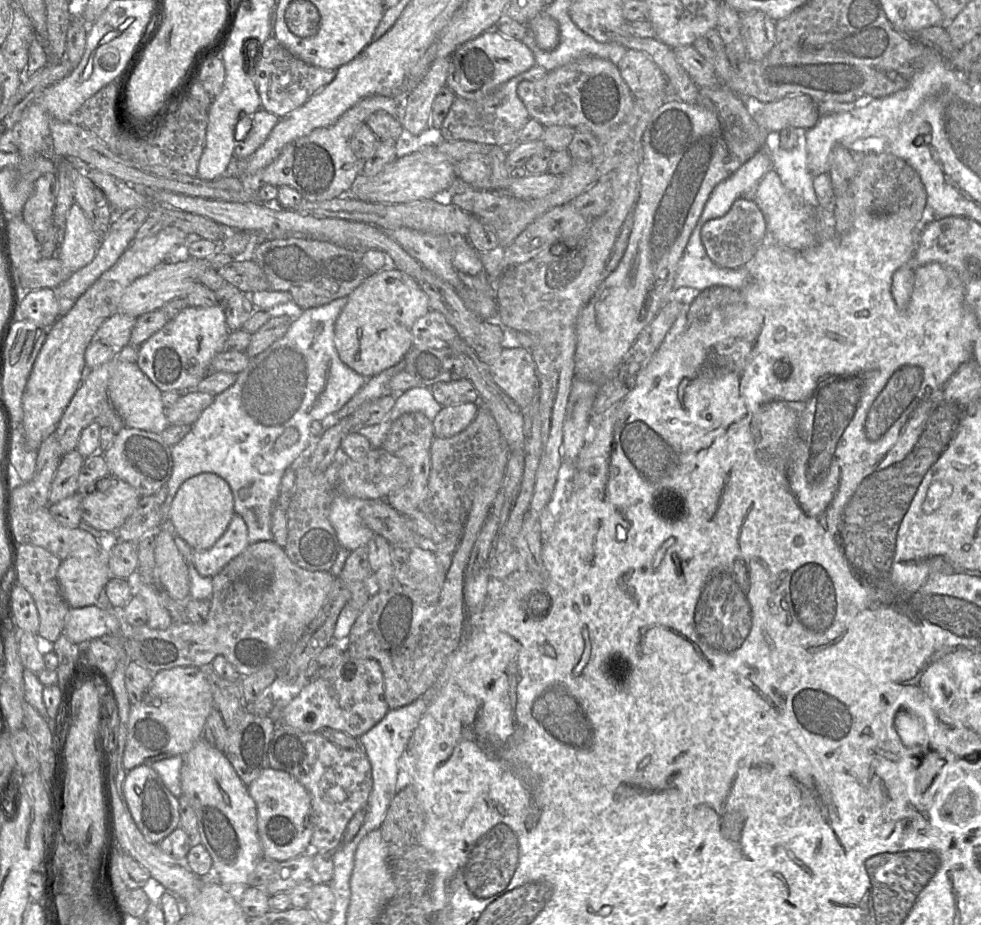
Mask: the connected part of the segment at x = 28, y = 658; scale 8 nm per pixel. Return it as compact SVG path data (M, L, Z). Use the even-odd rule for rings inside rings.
M17 629L17 646L21 664L24 669L38 674L45 669L43 656L52 650L52 645L29 632Z

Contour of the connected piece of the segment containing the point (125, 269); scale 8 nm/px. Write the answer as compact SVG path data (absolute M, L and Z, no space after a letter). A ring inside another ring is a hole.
M166 225L157 234L145 237L141 240L133 240L130 246L123 252L116 263L105 271L75 302L73 307L64 316L59 317L56 322L48 328L47 337L43 344L29 375L25 391L22 397L23 420L22 432L28 448L38 451L42 442L54 431L70 403L72 397L81 384L82 372L86 366L85 351L93 335L101 324L118 313L118 306L122 295L127 287L137 278L151 272L164 262L177 262L180 259L190 257L187 254L186 244L190 239L200 237L189 237L179 228Z

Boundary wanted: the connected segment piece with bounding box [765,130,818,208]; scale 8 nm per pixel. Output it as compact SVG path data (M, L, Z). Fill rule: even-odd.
M798 130L798 144L792 150L780 146L778 131L769 132L765 137L766 150L772 161L772 169L778 174L783 186L801 197L812 207L818 206L814 190L814 177L807 165L807 143L804 130Z

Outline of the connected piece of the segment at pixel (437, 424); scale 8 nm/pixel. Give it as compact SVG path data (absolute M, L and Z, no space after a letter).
M462 403L442 407L433 420L435 437L449 438L462 432L475 419L478 410L479 403Z

